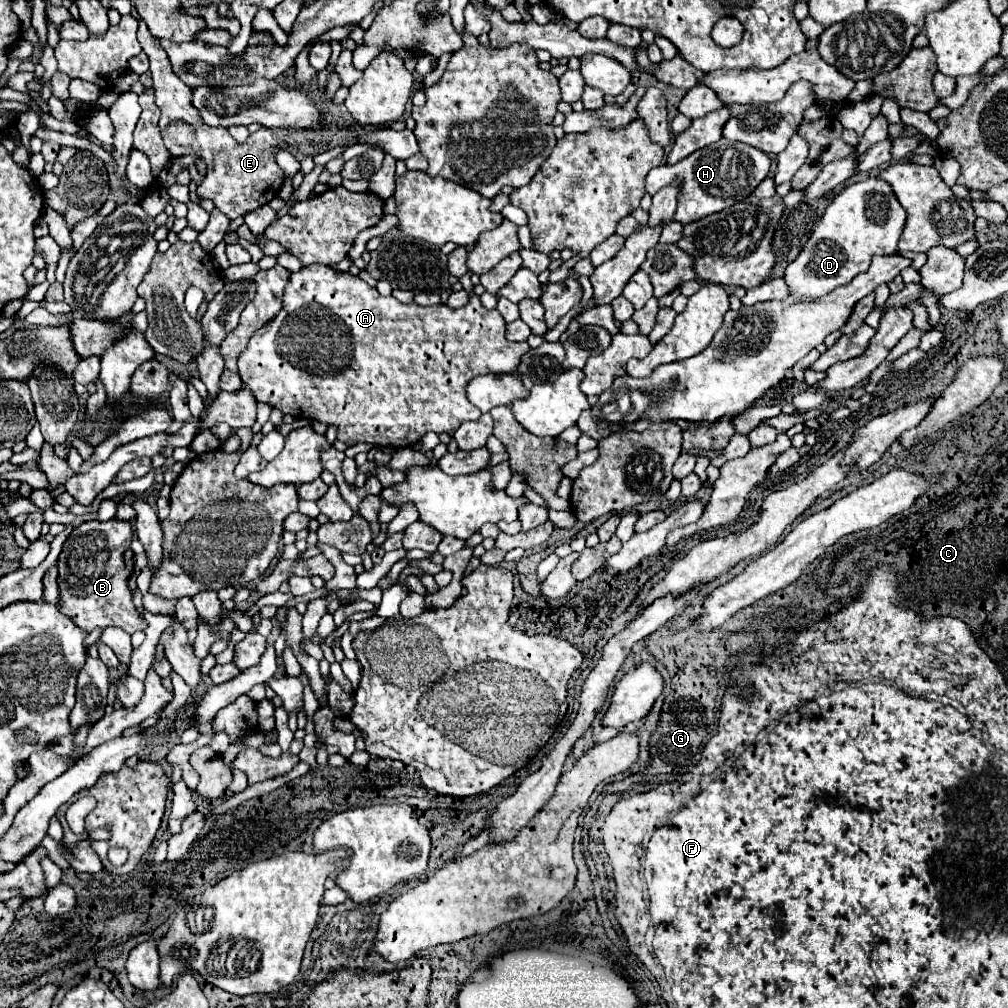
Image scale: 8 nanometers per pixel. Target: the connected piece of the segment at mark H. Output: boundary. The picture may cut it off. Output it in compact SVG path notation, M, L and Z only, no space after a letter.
M721 139L705 149L699 149L697 153L691 153L677 165L653 167L647 173L645 191L649 195L655 195L667 183L671 183L673 179L679 179L681 189L677 195L679 205L675 211L675 219L679 223L687 225L687 223L693 223L707 215L719 213L719 211L747 199L755 191L755 187L767 177L769 169L771 169L771 159L763 151L759 151L751 145L745 145L745 143Z

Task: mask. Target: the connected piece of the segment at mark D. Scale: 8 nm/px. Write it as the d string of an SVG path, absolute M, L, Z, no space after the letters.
M867 177L859 183L845 187L825 209L807 245L799 257L785 269L785 281L791 295L817 299L849 283L855 275L863 273L873 255L891 255L897 251L897 239L905 225L907 213L901 209L891 185L879 177Z

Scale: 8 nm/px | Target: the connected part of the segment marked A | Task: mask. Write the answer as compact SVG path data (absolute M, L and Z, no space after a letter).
M309 265L309 267L301 267L297 273L291 275L289 285L285 287L285 293L283 293L281 313L273 321L269 321L269 325L265 325L265 329L257 331L251 337L249 347L239 357L239 375L241 375L243 383L249 385L249 389L253 391L257 401L269 403L271 407L283 411L285 415L293 415L297 419L315 419L325 425L337 425L339 441L343 441L345 445L369 443L369 445L377 445L377 447L401 449L401 447L415 445L427 431L453 435L455 429L463 421L479 419L481 411L473 403L469 403L469 399L465 397L465 385L477 375L511 373L517 367L517 361L521 359L521 355L527 351L529 351L527 343L511 343L505 339L503 317L495 309L491 309L491 311L485 309L475 293L471 293L467 305L463 305L461 309L451 309L445 303L431 305L431 307L419 307L415 303L405 305L405 303L397 301L395 297L383 297L375 287L369 287L365 281L361 281L359 277L353 277L347 271L343 273L343 271L337 271L327 265Z

